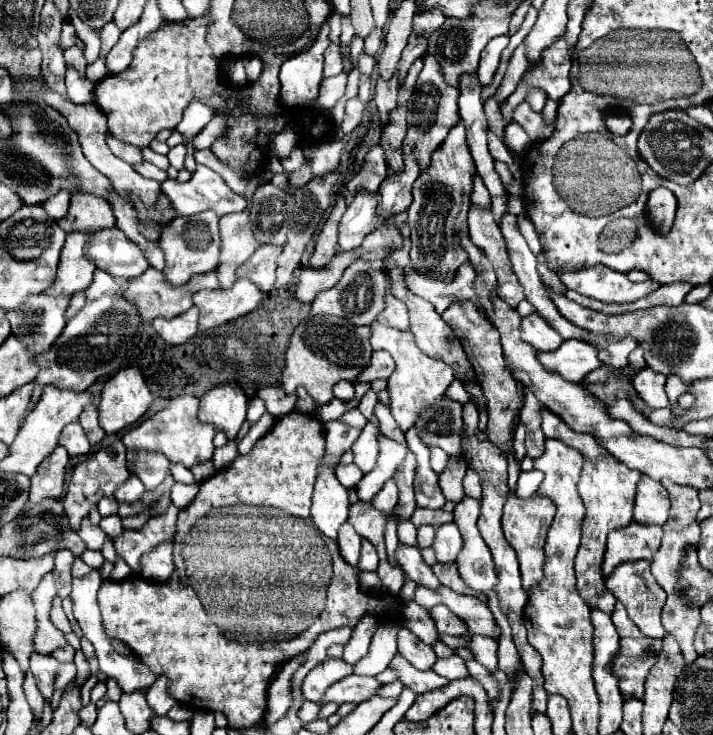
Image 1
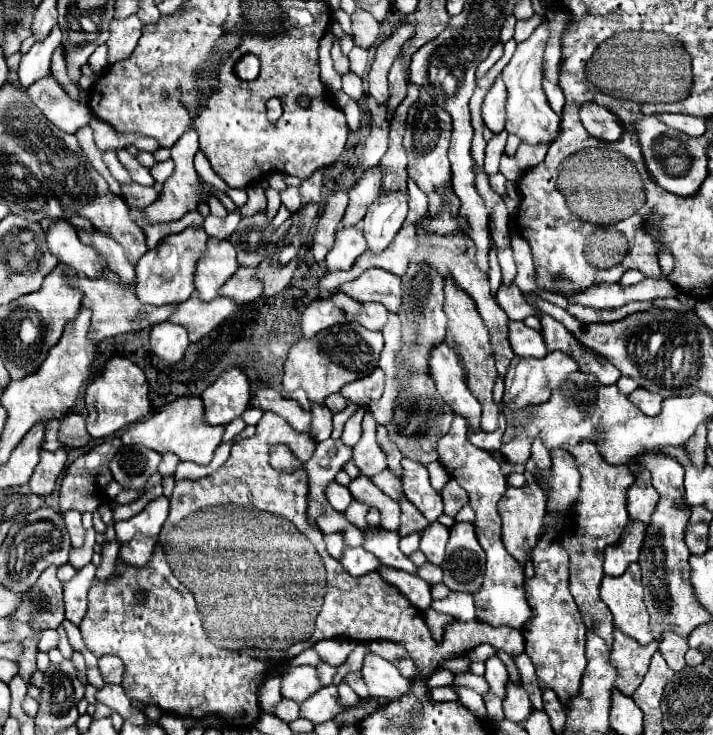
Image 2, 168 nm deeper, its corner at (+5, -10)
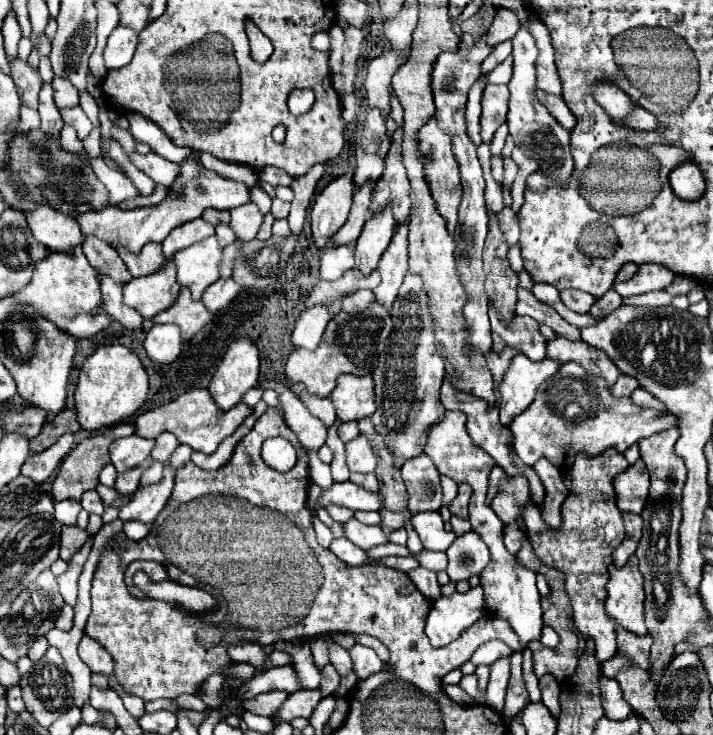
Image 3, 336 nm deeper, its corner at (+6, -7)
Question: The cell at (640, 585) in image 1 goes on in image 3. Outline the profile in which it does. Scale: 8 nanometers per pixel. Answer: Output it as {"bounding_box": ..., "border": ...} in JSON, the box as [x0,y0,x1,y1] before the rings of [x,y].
{"bounding_box":[605,555,647,635],"border":[[[633,555],[625,567],[609,569],[605,611],[621,627],[627,627],[627,631],[647,635],[647,627],[643,623],[643,601],[643,577],[637,569],[637,557]]]}

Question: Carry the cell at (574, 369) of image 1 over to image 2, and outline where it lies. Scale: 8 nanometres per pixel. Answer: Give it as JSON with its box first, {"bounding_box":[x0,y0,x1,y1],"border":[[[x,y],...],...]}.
{"bounding_box":[504,352,578,410],"border":[[[548,352],[544,358],[534,360],[534,358],[520,358],[514,356],[508,368],[508,374],[504,376],[504,402],[508,408],[518,410],[534,404],[542,404],[550,398],[552,390],[556,390],[570,372],[576,372],[578,364],[564,352]]]}

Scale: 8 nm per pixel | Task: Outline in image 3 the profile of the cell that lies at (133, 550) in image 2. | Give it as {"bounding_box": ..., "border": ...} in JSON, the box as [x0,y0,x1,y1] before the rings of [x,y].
{"bounding_box":[123,521,149,541],"border":[[[129,521],[129,523],[125,523],[123,533],[125,533],[127,539],[131,539],[131,541],[141,541],[143,537],[149,535],[149,527],[147,527],[145,523],[141,523],[141,521]]]}

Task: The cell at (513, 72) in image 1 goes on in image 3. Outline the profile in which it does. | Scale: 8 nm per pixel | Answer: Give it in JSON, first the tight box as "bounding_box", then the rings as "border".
{"bounding_box":[481,85,509,143],"border":[[[487,85],[483,91],[481,99],[481,137],[483,143],[489,143],[495,129],[505,123],[507,117],[507,101],[509,101],[509,91],[507,85]]]}

